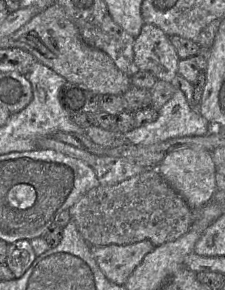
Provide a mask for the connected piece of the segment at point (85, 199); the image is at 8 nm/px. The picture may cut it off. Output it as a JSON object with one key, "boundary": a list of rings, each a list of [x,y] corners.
{"boundary":[[[156,168],[146,169],[116,184],[92,188],[68,212],[82,238],[97,247],[128,245],[144,240],[156,247],[184,235],[193,221],[193,210]]]}

